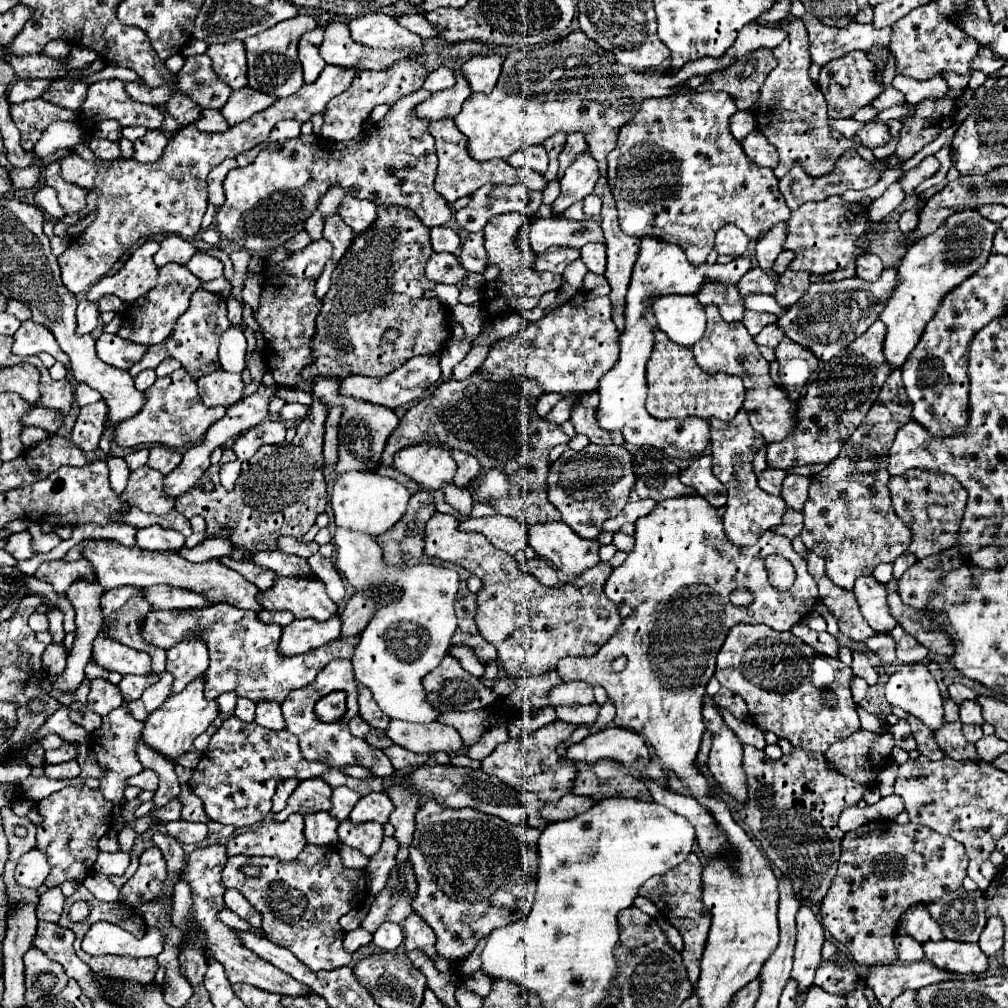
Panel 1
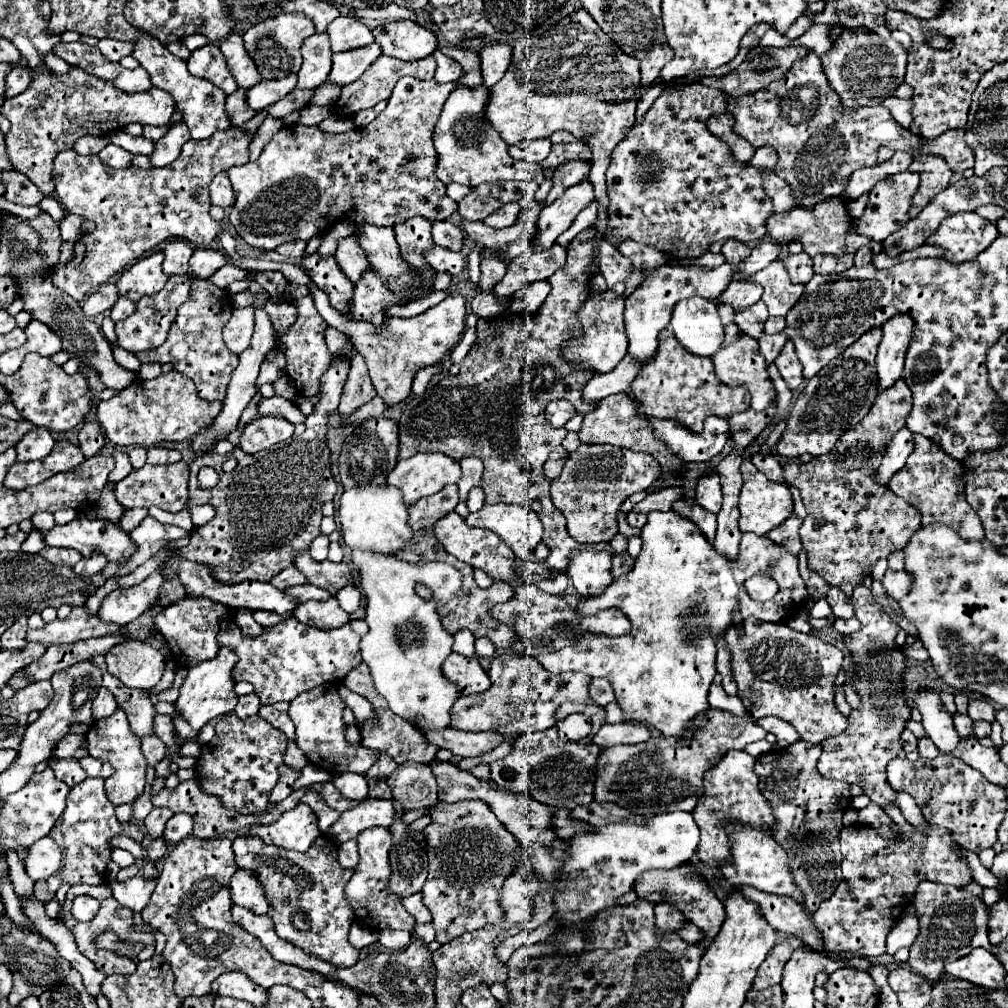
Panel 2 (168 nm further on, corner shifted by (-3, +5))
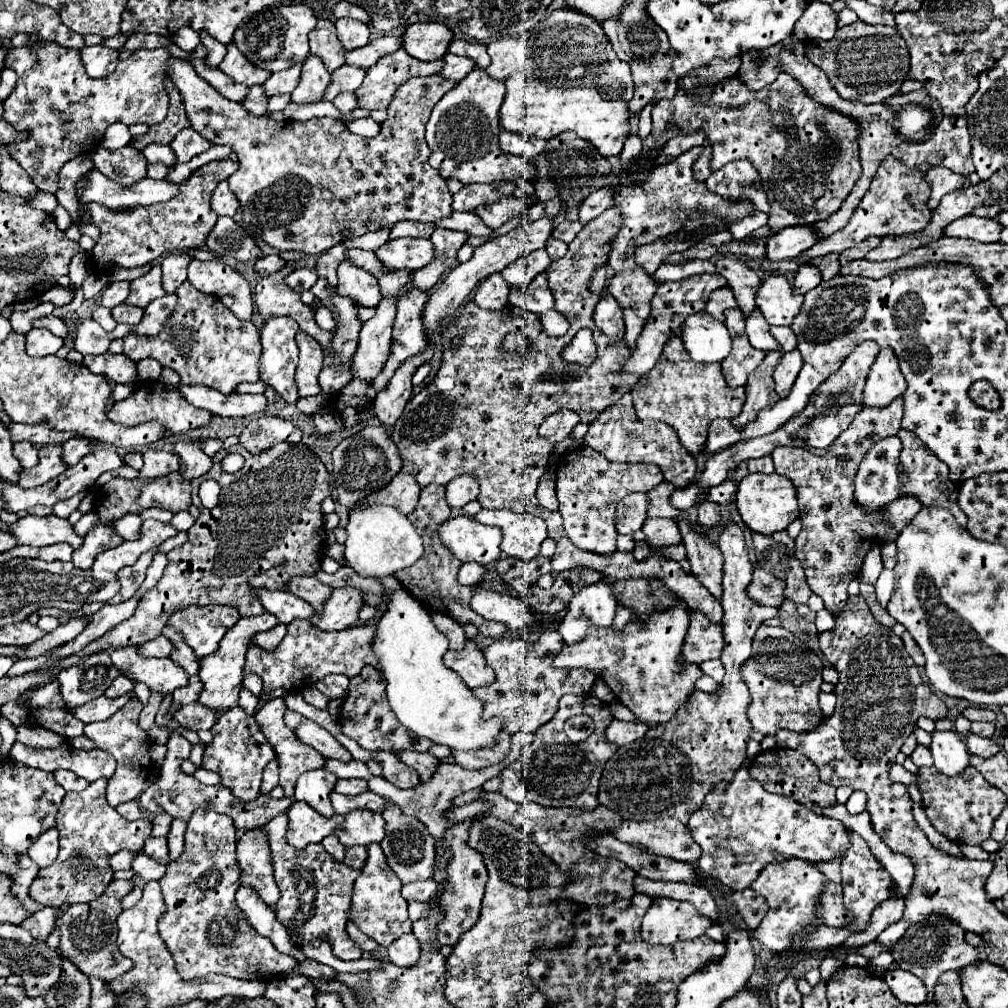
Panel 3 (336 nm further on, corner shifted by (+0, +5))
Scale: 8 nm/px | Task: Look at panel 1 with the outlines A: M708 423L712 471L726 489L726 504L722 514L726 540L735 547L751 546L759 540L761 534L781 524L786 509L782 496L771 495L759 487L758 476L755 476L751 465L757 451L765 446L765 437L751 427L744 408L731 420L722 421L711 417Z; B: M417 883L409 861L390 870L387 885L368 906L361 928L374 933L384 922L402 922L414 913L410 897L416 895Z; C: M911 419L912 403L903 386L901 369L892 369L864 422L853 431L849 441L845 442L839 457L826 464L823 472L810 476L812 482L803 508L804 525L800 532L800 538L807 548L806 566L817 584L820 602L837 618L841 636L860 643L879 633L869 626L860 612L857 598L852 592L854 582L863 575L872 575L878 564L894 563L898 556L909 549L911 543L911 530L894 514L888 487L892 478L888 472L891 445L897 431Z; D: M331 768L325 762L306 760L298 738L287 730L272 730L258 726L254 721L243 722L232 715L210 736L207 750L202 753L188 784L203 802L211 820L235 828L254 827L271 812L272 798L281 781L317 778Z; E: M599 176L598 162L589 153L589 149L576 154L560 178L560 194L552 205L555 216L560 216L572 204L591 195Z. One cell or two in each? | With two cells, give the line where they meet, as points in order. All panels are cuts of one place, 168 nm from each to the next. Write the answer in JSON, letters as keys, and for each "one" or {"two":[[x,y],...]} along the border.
{"A":"one","B":"one","C":{"two":[[807,550],[811,549],[824,560],[826,574],[834,583],[851,590]]},"D":"one","E":"one"}

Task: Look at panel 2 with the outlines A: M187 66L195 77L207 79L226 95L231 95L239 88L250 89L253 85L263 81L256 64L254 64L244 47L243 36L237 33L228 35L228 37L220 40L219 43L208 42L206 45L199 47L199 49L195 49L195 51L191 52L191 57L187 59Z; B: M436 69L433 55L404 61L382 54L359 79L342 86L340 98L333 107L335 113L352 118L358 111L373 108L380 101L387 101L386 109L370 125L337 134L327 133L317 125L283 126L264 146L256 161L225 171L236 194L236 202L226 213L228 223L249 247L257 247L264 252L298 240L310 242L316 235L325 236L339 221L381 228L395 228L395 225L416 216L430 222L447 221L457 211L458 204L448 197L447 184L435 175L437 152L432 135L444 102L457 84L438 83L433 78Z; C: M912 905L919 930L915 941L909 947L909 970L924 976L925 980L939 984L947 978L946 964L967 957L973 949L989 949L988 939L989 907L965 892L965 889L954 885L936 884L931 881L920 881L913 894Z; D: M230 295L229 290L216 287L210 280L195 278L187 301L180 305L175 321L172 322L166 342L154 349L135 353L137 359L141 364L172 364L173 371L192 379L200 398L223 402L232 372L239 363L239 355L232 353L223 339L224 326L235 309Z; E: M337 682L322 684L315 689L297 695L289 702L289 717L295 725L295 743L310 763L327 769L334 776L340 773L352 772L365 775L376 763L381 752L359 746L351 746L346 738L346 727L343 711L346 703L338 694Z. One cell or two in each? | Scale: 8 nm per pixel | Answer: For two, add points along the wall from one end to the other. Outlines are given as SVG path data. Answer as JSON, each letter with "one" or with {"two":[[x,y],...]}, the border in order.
{"A":{"two":[[218,43],[218,48],[238,88]]},"B":{"two":[[432,78],[423,79],[411,75],[402,76],[391,89],[387,100]]},"C":"one","D":"one","E":"one"}

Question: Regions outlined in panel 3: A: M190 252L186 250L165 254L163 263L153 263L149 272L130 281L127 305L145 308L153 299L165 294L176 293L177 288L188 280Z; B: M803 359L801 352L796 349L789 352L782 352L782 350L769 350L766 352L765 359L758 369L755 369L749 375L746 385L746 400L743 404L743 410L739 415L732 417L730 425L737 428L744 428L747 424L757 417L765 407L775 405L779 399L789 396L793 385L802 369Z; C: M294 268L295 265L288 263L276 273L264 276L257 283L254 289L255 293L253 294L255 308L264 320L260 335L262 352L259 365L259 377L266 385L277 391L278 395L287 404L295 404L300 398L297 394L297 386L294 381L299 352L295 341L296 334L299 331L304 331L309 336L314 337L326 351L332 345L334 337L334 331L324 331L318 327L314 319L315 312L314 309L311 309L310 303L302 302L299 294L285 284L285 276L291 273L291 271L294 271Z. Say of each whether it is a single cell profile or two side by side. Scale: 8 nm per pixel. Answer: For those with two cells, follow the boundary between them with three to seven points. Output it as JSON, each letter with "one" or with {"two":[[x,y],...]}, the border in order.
{"A":{"two":[[160,266],[161,284],[166,293]]},"B":{"two":[[783,352],[782,357],[772,372],[773,387],[780,398]]},"C":{"two":[[264,320],[273,315],[286,315],[296,322],[300,330]]}}

